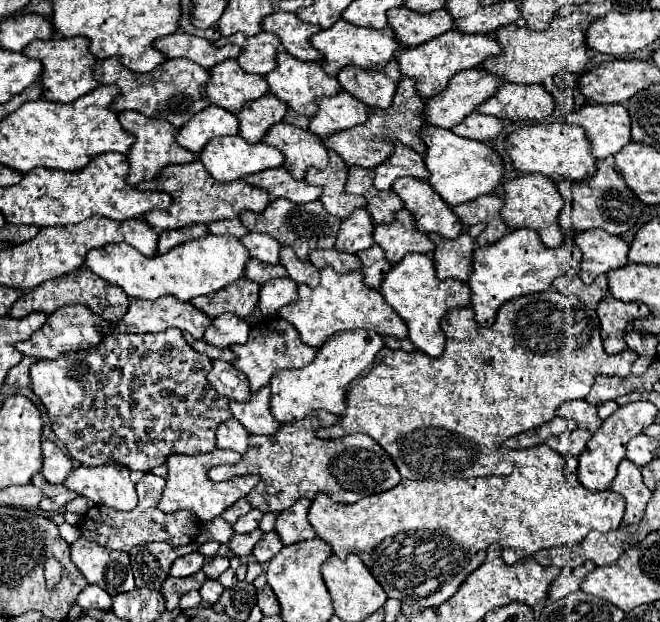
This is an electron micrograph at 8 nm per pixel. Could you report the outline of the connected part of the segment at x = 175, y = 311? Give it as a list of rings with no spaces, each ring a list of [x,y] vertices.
[[[176,298],[158,300],[132,300],[122,322],[116,324],[116,332],[162,332],[178,328],[190,332],[196,340],[204,340],[204,332],[210,326],[210,318],[196,310],[190,302],[176,302]]]

